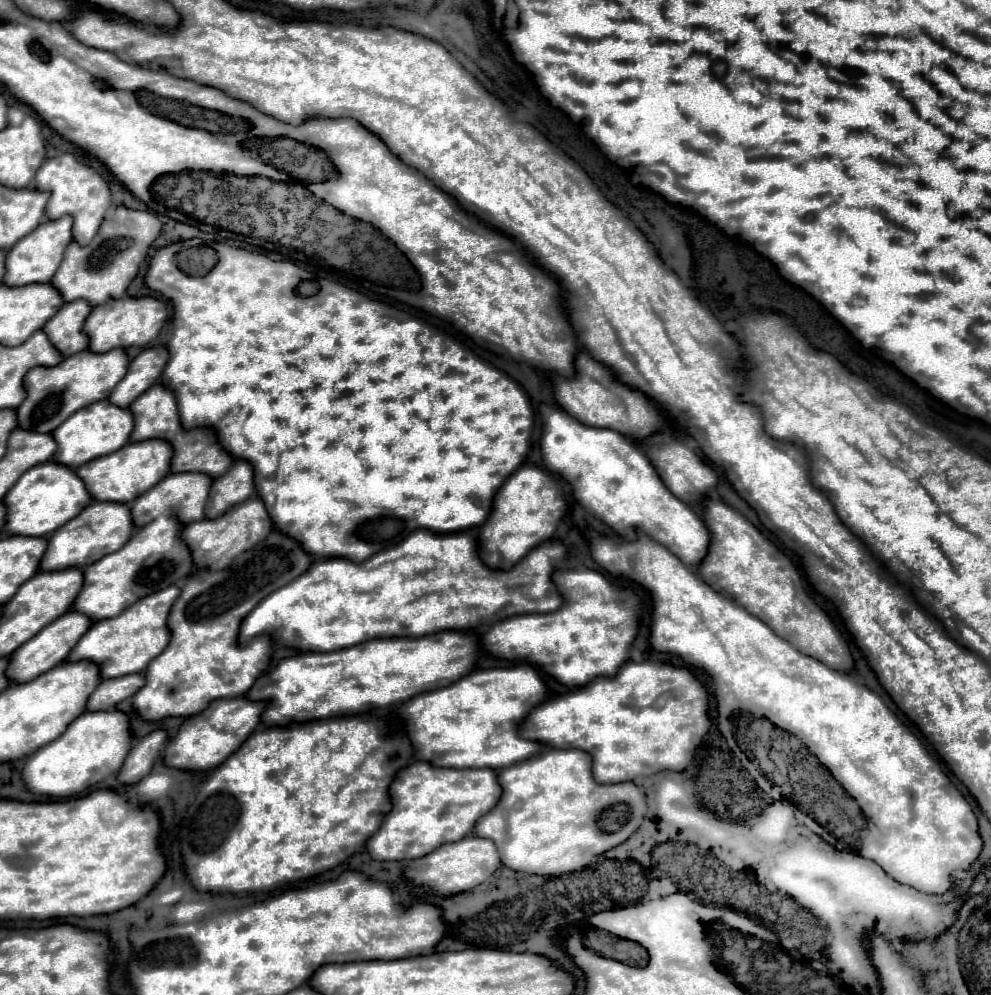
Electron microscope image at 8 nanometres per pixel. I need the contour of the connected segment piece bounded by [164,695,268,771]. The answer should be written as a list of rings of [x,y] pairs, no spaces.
[[[232,697],[218,699],[210,703],[210,707],[190,719],[186,719],[176,737],[172,737],[166,745],[164,763],[168,767],[184,769],[184,771],[206,771],[224,763],[260,725],[262,713],[266,711],[268,701],[252,701],[248,697]]]

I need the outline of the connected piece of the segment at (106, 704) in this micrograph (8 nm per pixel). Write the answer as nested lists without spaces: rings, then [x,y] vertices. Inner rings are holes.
[[[144,673],[124,675],[118,679],[104,679],[98,689],[88,699],[90,711],[108,711],[114,709],[120,701],[130,699],[138,689],[142,689],[146,683]]]

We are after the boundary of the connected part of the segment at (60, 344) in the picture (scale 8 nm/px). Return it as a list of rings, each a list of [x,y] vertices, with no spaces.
[[[78,299],[66,303],[66,307],[62,307],[62,311],[58,311],[58,315],[54,315],[54,319],[50,319],[46,327],[42,327],[46,335],[50,335],[54,347],[58,347],[58,351],[62,351],[66,357],[88,347],[90,337],[84,333],[84,323],[90,311],[90,303]]]

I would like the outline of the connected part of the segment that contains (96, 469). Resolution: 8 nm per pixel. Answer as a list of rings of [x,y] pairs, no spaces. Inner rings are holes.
[[[146,439],[128,443],[126,447],[92,459],[76,469],[78,477],[86,483],[94,501],[116,501],[116,503],[132,503],[150,487],[158,485],[170,473],[170,459],[174,457],[174,447],[164,439]]]

